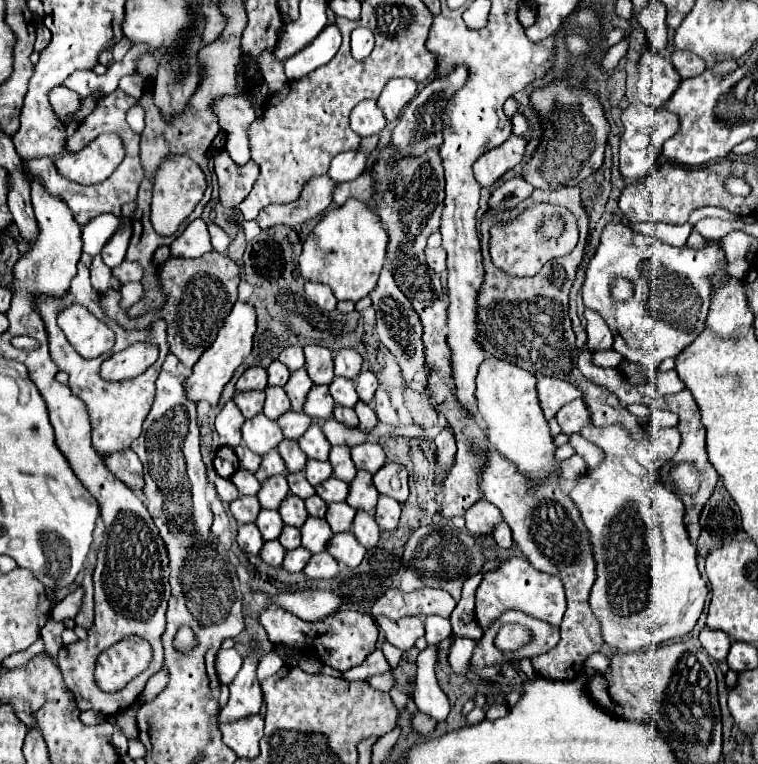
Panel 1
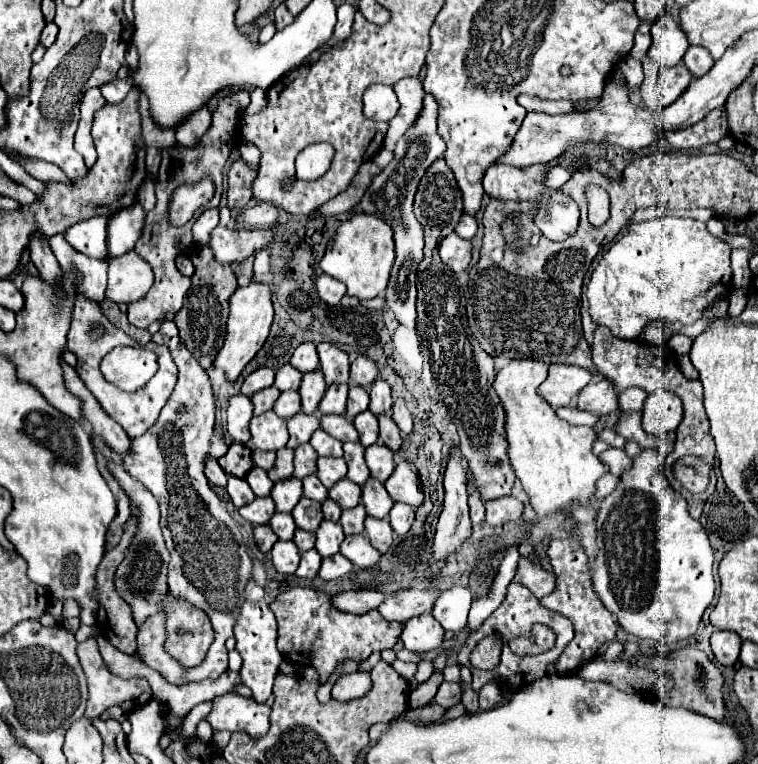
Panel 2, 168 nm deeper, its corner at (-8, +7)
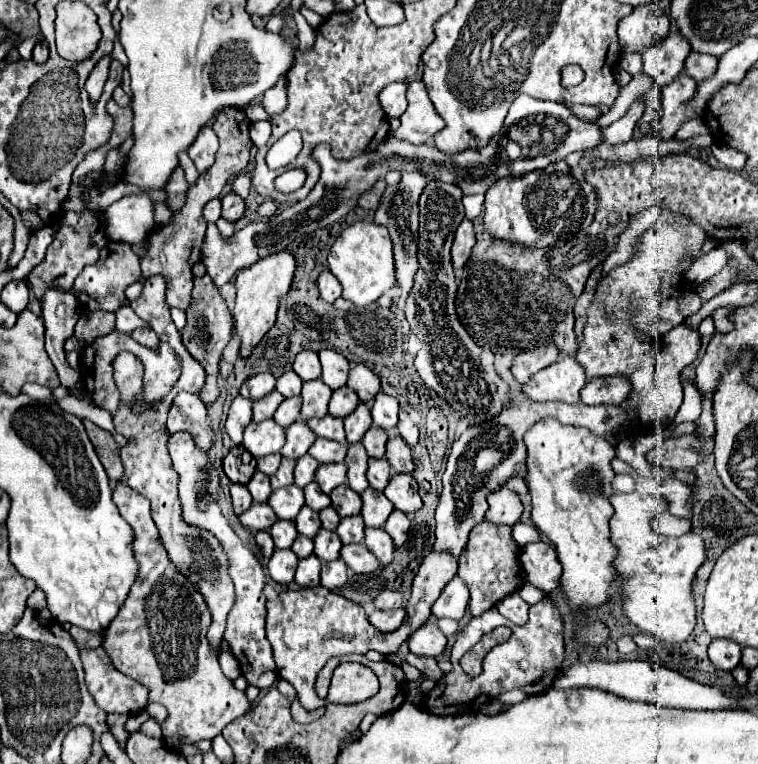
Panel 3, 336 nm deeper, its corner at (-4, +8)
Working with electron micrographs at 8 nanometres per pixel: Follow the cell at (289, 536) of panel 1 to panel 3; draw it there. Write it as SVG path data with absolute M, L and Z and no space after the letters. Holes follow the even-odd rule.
M299 535L299 537L295 539L295 543L291 545L291 549L295 551L297 557L303 559L303 557L307 557L307 555L313 553L313 541L307 539L307 537L303 537L303 535Z

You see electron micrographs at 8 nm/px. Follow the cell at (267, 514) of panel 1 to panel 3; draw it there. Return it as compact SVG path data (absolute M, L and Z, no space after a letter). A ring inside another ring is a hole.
M277 519L269 533L273 535L273 541L275 541L275 547L277 549L289 549L295 541L295 537L299 535L297 529L295 529L295 523L293 521L285 521L285 519Z

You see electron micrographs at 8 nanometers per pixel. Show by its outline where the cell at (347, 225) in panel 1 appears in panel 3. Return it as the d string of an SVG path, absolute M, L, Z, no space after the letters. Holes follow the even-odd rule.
M357 221L349 225L335 239L327 257L327 265L329 265L329 271L325 269L317 281L321 299L325 299L327 303L333 303L337 297L341 297L341 285L343 285L343 299L355 303L357 307L371 305L381 297L383 291L395 285L393 243L389 239L387 229L373 221Z

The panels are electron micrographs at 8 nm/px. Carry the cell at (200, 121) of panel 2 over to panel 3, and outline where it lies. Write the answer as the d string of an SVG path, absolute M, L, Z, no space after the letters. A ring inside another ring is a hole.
M205 125L203 131L199 131L199 135L195 137L195 143L191 143L191 147L187 149L187 153L193 159L199 173L203 173L207 167L213 165L217 147L219 147L219 141L217 141L213 129L209 125Z

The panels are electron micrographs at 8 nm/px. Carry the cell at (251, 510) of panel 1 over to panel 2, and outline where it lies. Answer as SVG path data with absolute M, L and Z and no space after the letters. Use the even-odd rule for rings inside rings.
M267 496L267 498L255 498L251 504L243 506L239 510L239 514L251 522L253 526L261 526L261 524L267 524L271 520L271 516L275 514L275 504L273 504L273 498Z

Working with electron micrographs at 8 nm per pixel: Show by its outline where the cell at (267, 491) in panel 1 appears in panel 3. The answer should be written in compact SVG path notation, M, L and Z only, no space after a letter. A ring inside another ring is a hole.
M297 485L275 489L269 497L269 505L273 507L279 519L295 519L299 509L305 505L303 489L299 489Z

